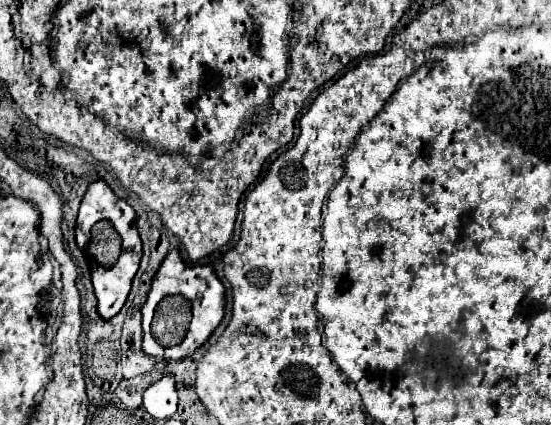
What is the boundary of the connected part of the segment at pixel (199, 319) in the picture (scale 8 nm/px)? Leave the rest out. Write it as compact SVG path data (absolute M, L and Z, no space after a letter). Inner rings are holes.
M179 249L169 251L169 255L163 259L157 275L153 277L153 285L151 285L147 303L143 305L143 333L145 333L143 351L157 359L165 357L167 361L189 357L211 337L215 327L221 323L223 307L225 307L225 289L223 289L221 281L217 279L213 267L211 265L187 265L181 259ZM169 293L181 293L181 297L191 301L193 317L189 323L189 333L185 333L185 337L181 337L181 341L177 341L177 345L161 345L161 339L153 337L153 333L149 333L149 321L153 321L153 309L157 309L157 305L161 305L161 301L165 301L165 297L169 297Z

